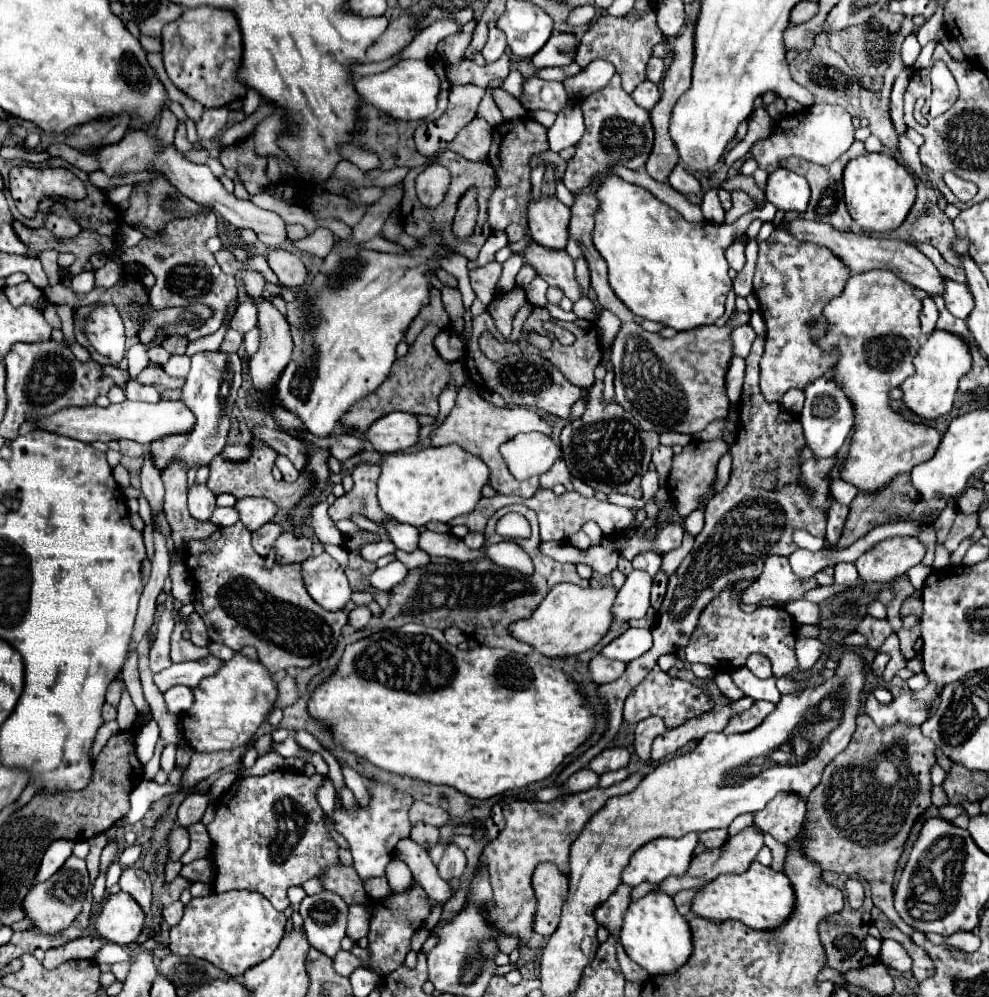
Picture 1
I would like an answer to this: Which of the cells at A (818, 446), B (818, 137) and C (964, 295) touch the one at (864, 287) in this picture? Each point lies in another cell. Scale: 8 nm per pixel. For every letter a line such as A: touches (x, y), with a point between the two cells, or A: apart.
A: touches (847, 399)
B: apart
C: apart

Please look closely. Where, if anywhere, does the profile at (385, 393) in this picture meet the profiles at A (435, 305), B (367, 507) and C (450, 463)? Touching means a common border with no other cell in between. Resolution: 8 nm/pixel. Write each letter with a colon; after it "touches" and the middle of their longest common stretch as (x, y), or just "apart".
A: touches (415, 337)
B: apart
C: apart

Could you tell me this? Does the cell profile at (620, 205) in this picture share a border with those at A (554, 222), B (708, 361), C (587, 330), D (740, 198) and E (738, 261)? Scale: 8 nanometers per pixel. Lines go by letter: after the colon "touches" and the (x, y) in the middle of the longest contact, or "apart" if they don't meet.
A: apart
B: touches (604, 259)
C: apart
D: touches (739, 216)
E: touches (725, 256)

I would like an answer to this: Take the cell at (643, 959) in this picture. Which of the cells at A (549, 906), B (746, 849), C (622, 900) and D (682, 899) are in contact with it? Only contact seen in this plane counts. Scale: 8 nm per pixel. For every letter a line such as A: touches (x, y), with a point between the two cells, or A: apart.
A: apart
B: touches (664, 893)
C: touches (623, 918)
D: touches (677, 908)

